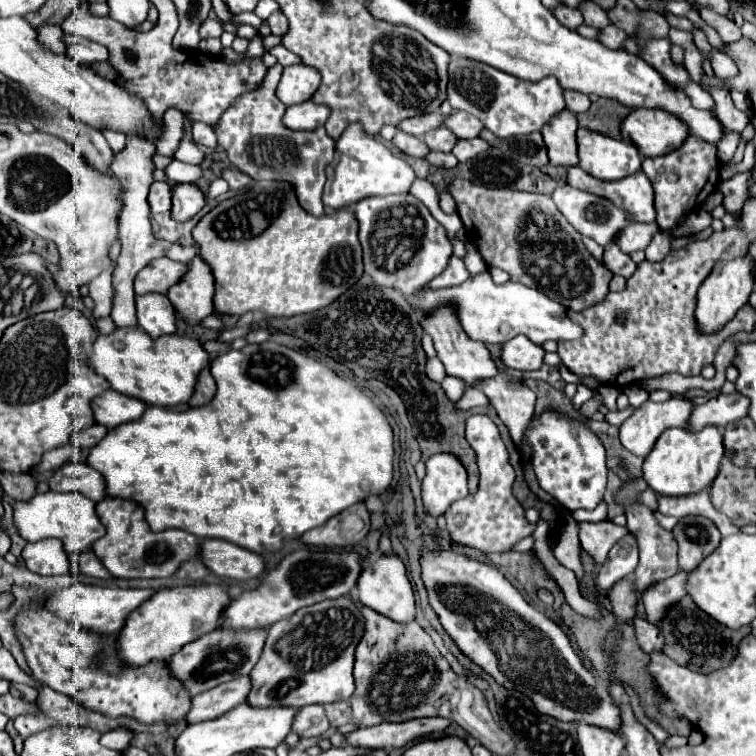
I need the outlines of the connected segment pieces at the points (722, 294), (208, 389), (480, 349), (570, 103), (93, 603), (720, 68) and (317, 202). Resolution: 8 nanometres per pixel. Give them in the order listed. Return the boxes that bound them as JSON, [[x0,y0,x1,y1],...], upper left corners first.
[[696,258,754,334],[188,368,216,406],[420,304,498,391],[564,92,590,114],[44,582,154,634],[712,50,738,78],[214,64,334,216]]

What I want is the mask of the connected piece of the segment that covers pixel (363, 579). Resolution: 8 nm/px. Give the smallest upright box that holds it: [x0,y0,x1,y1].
[356,554,416,622]

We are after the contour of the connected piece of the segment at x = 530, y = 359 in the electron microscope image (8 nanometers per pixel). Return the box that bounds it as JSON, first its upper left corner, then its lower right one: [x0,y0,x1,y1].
[502,336,544,370]

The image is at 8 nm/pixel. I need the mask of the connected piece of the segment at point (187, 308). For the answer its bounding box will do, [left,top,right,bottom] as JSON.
[168,256,214,326]

